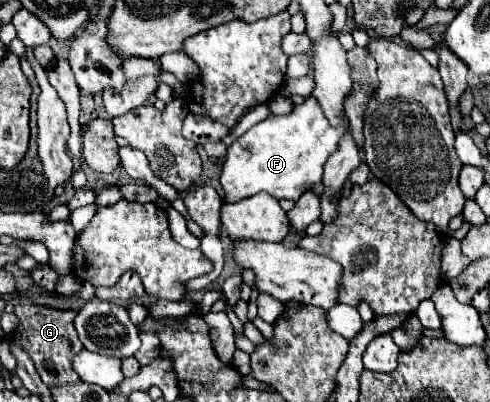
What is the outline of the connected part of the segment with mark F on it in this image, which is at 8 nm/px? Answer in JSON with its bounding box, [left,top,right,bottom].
[221,96,347,202]

